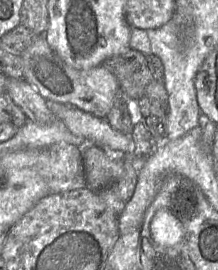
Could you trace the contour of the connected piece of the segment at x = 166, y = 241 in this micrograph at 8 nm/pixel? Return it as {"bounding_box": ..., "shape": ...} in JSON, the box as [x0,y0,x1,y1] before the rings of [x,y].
{"bounding_box":[150,209,185,246],"shape":[[[160,209],[154,215],[150,224],[151,238],[161,246],[179,244],[185,236],[182,222],[171,211]]]}

